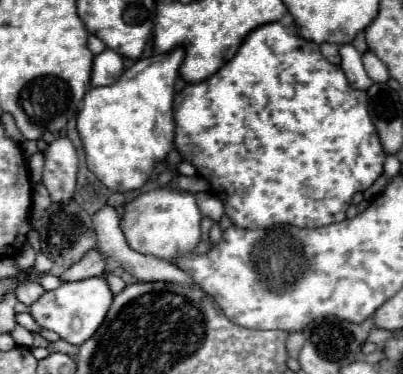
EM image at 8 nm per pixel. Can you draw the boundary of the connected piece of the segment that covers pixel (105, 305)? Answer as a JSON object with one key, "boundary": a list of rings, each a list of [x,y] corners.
{"boundary":[[[89,277],[83,281],[61,283],[59,289],[47,291],[41,299],[31,305],[31,317],[37,321],[39,327],[55,331],[63,341],[81,345],[85,343],[103,323],[109,307],[113,303],[113,293],[103,277]]]}

